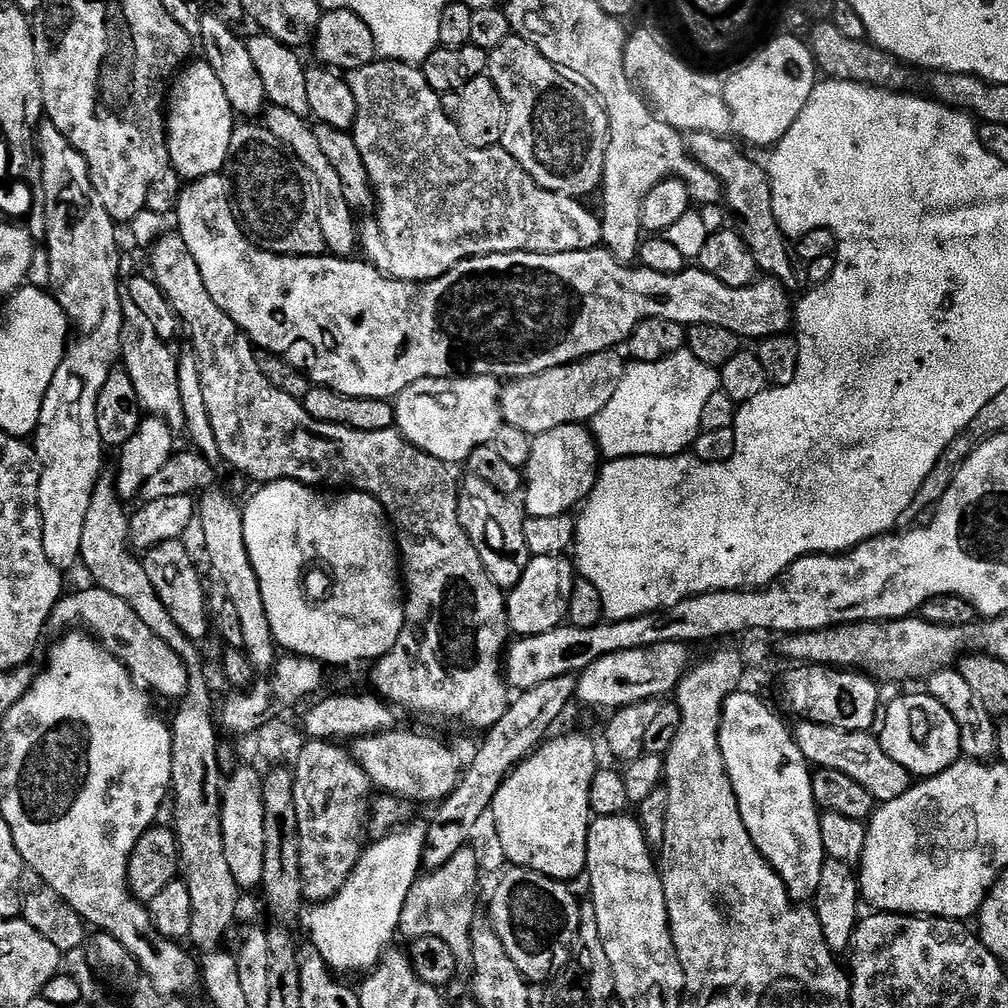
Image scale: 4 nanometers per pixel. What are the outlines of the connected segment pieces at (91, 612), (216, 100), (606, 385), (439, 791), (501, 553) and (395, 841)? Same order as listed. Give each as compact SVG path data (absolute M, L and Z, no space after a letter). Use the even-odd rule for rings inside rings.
M88 586L85 592L65 595L58 601L50 624L53 629L59 630L72 630L79 626L95 637L112 656L121 660L141 685L149 684L158 695L171 702L179 701L184 695L186 669L182 658L178 658L178 654L174 654L174 650L170 650L170 646L166 646L166 642L162 642L162 638L158 638L158 634L154 634L150 626L146 626L146 622L142 622L130 606L126 606L126 602L122 602L122 598L114 598L114 594L106 590Z
M206 62L199 63L189 63L173 79L166 97L170 166L188 182L225 171L230 154L230 138L238 123L218 74L214 74Z
M616 350L599 352L542 374L522 376L505 383L500 393L503 423L533 437L541 436L546 430L554 430L554 426L591 422L598 410L602 410L602 406L614 398L614 390L618 390L618 382L622 382L624 377L626 360L618 353Z
M389 730L387 732L374 732L371 736L360 736L351 741L350 751L368 775L369 780L381 793L390 796L400 796L403 800L412 801L413 805L432 804L442 802L456 788L456 782L462 775L462 764L456 761L456 756L440 740L432 736L423 736L420 732L400 732Z
M471 474L465 477L458 484L456 498L462 530L466 530L474 550L478 550L478 558L482 558L492 581L502 590L510 590L522 578L530 559L524 533L525 513L513 497L504 496L482 478Z
M409 822L402 828L383 836L380 840L372 840L361 851L360 861L354 866L348 881L342 886L340 893L332 900L325 900L311 910L312 917L308 920L310 942L322 954L333 973L360 972L371 970L379 965L382 957L389 951L388 943L397 939L402 918L402 906L406 906L406 894L410 894L410 886L421 875L424 862L424 842L426 840L427 823Z

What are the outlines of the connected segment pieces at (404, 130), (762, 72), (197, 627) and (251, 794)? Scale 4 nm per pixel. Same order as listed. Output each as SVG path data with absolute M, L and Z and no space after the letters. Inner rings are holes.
M378 58L374 63L354 69L346 76L350 91L354 94L354 102L358 106L358 114L354 126L350 129L354 142L358 146L358 154L362 154L362 162L366 166L366 174L372 183L374 193L374 213L376 224L372 220L363 221L358 232L358 240L362 245L363 255L377 268L378 271L393 280L411 280L427 282L436 280L446 274L458 262L469 260L475 256L485 256L491 252L541 252L542 254L558 254L559 252L585 252L591 248L601 247L604 235L600 225L600 217L587 208L587 203L581 202L575 196L564 196L561 192L551 192L538 186L526 174L526 170L502 146L494 148L475 148L466 146L462 134L458 130L455 119L448 116L443 109L441 93L436 92L426 82L423 71L417 65L403 64L397 60Z
M799 35L772 45L760 60L752 64L752 68L744 69L729 83L727 94L733 109L732 126L735 135L745 145L771 149L784 137L786 130L794 126L796 119L804 115L805 108L809 107L812 93L818 88L816 76L818 69L816 59L812 57L812 49L805 41L803 44Z
M178 539L162 542L158 546L149 548L143 553L142 563L151 585L158 592L158 598L162 600L162 606L166 606L166 610L170 612L170 618L178 624L178 630L182 630L186 638L200 642L203 641L203 636L210 632L210 612L209 609L208 612L204 609L204 584L200 581L200 572L196 569L196 564L192 561L192 556L188 553L188 548L184 543L183 539Z
M240 766L232 777L225 779L220 794L220 826L226 863L234 882L242 890L259 889L262 885L262 862L266 854L266 824L262 806L263 775L255 767Z

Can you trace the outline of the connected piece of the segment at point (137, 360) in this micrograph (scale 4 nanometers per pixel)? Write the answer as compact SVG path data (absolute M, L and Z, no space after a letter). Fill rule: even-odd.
M129 299L124 301L124 325L120 335L120 355L122 371L130 374L130 382L134 382L134 390L138 390L138 402L141 409L149 417L162 419L172 428L174 433L185 431L182 414L182 398L178 394L177 357L172 356L169 345L158 334L154 334L154 326L146 322L146 314L134 306Z

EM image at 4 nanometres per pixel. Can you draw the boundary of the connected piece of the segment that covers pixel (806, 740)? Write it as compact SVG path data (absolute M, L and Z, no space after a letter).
M809 720L797 723L797 725L797 728L794 728L794 739L798 750L802 750L804 759L808 761L809 765L838 770L842 774L846 774L846 778L854 778L854 782L858 782L858 786L866 786L866 790L870 790L870 794L880 804L890 802L894 798L902 798L902 794L906 794L912 789L914 783L912 773L906 771L902 766L898 766L898 762L894 762L894 758L890 758L890 754L886 754L886 750L882 750L880 741L875 735L868 732L839 732L837 728L827 728Z

